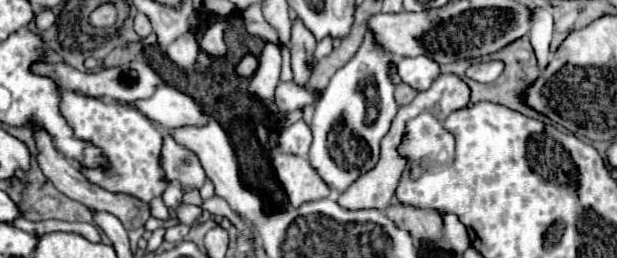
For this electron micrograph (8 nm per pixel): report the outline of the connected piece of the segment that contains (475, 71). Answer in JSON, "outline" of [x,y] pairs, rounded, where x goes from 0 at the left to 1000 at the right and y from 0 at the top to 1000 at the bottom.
{"outline":[[[788,236],[778,252],[762,252],[755,267],[755,298],[775,314],[775,322],[797,322],[810,283],[814,283],[814,244],[810,236]]]}

